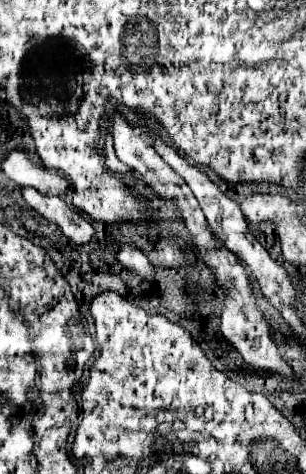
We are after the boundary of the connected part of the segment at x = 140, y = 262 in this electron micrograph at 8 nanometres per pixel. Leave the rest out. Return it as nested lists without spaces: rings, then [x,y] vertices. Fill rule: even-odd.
[[[124,245],[124,251],[118,253],[118,259],[124,267],[140,273],[148,283],[154,283],[152,265],[150,265],[148,257],[142,253],[142,249],[138,249],[136,245]]]

